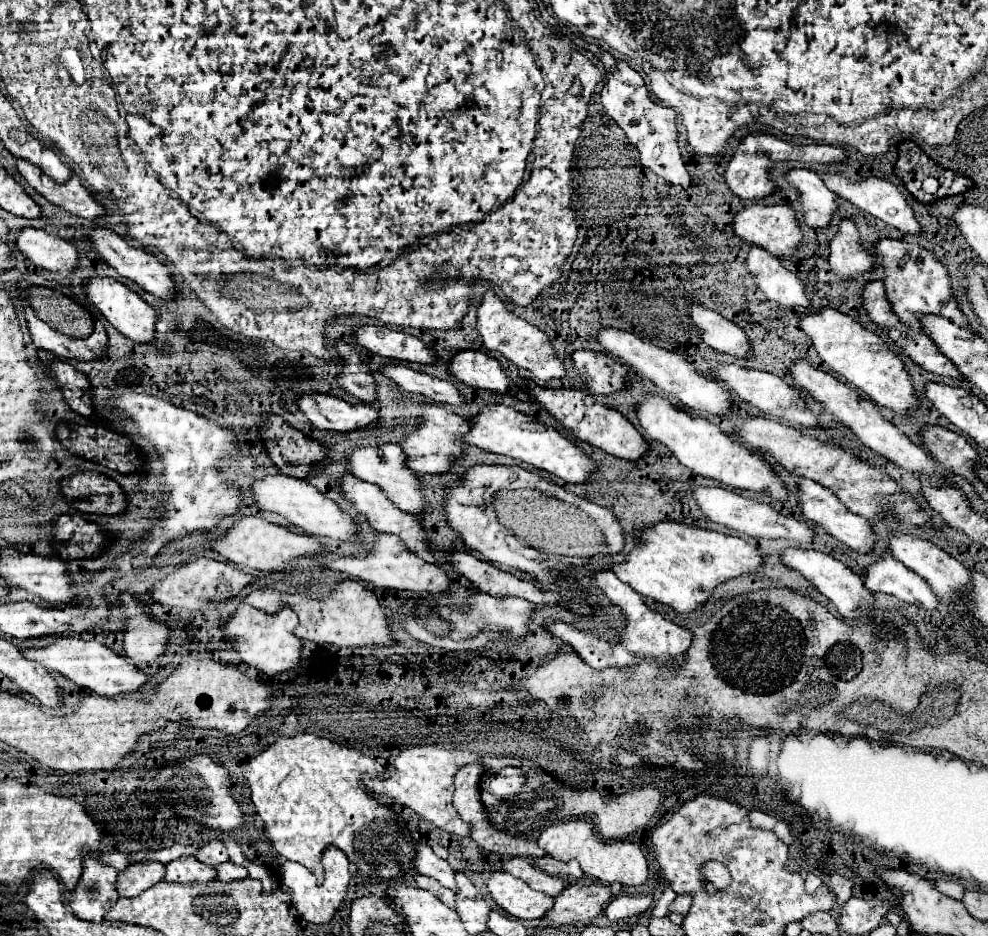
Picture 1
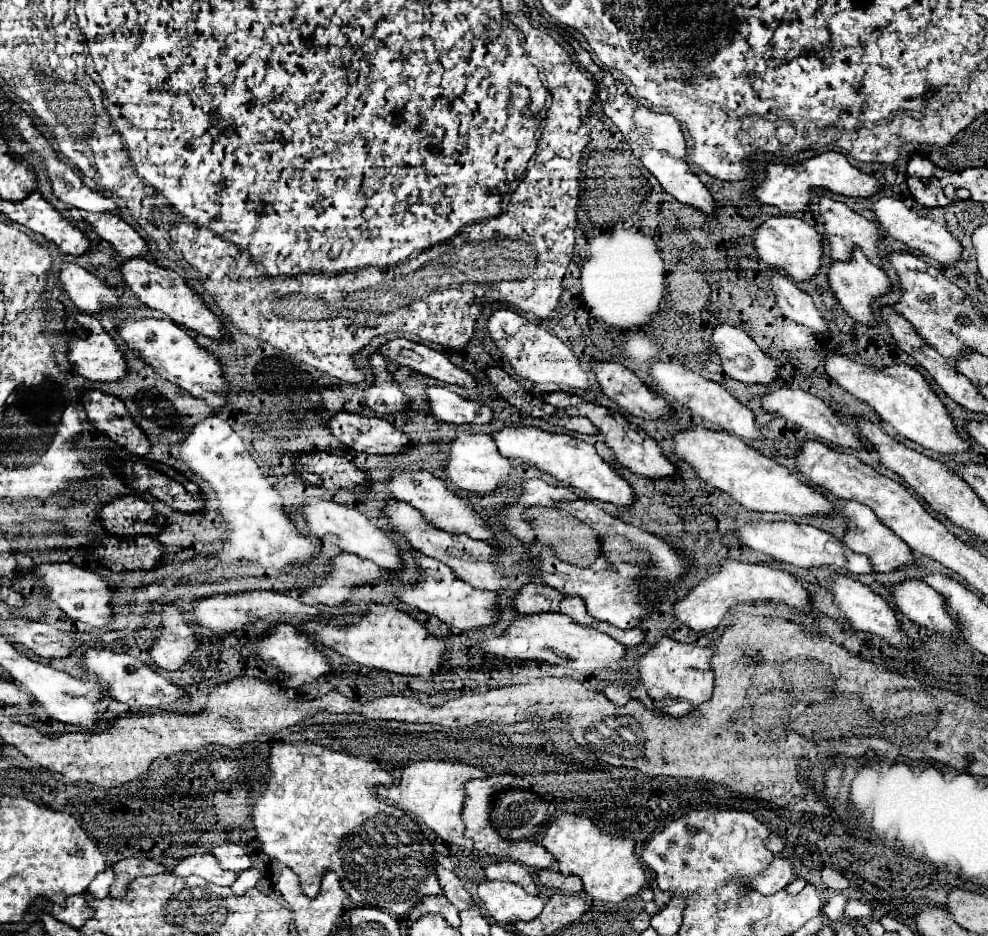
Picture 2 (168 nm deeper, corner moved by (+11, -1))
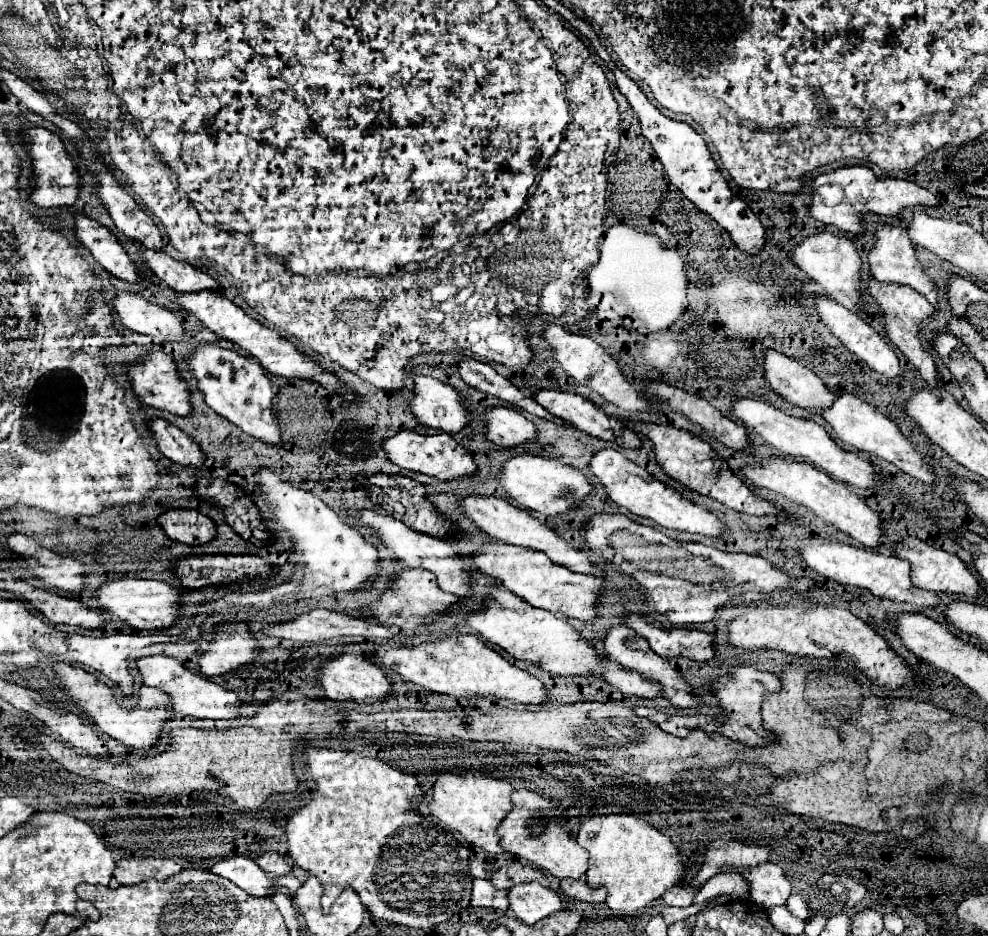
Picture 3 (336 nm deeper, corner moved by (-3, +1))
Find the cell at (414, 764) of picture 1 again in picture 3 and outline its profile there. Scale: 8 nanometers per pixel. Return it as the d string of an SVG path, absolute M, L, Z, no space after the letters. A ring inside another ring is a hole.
M470 770L438 772L436 782L432 786L432 800L420 802L418 810L426 816L432 816L436 822L442 824L442 828L462 834L470 846L500 854L504 850L498 846L496 826L500 824L504 814L512 808L510 792L512 792L512 784L508 780L482 776Z

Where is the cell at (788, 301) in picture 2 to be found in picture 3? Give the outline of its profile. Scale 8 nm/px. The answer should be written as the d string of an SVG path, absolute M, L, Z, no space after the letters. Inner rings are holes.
M812 296L812 302L814 302L816 314L818 314L820 320L828 326L828 330L830 330L838 340L842 340L842 344L844 344L850 352L854 352L862 362L866 362L872 370L876 370L876 372L880 372L880 374L884 374L884 376L888 376L888 378L896 378L896 376L902 372L900 366L898 366L898 356L896 356L896 352L890 348L890 344L888 344L876 330L872 330L864 320L860 320L858 314L850 312L848 308L840 306L838 302L834 302L834 300L826 298L826 296Z

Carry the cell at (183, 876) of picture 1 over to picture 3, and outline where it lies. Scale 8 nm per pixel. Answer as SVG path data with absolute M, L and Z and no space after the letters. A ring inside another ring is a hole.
M228 856L210 866L210 872L232 880L244 892L252 896L272 896L276 890L272 888L272 880L256 866L256 862L248 856Z

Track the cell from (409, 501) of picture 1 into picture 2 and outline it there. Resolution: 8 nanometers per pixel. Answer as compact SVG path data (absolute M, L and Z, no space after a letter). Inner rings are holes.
M398 472L398 474L392 476L388 486L390 486L390 490L394 492L394 496L398 500L402 500L402 502L414 506L416 510L420 510L426 516L426 520L434 522L440 530L454 532L454 534L456 532L466 532L470 538L484 540L484 542L492 542L494 540L486 520L474 510L474 506L466 504L456 490L446 486L444 480L434 478L428 472Z

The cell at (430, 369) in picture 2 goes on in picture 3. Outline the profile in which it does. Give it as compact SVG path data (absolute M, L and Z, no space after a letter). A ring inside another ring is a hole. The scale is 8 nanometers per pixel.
M462 356L460 362L454 368L456 368L456 372L460 374L460 378L468 386L472 386L472 388L476 388L476 390L480 390L484 394L498 396L500 400L508 402L510 406L524 408L524 410L528 410L528 412L532 412L532 414L536 414L540 418L552 420L556 424L564 424L560 418L552 418L534 398L524 396L516 386L512 386L510 380L506 380L504 376L500 376L490 364L484 364L484 362L478 362L474 358Z

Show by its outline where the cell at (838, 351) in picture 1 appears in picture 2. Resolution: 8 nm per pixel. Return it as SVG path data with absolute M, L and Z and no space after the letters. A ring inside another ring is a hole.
M828 352L826 372L852 396L872 406L876 414L884 422L888 422L900 436L928 450L934 450L938 454L972 452L972 446L964 438L960 438L956 424L950 418L948 410L944 408L942 400L938 398L938 394L932 390L932 386L926 382L926 378L918 370L902 364L902 366L888 366L882 372L878 372L876 368L862 364L856 356L842 356L836 352Z

